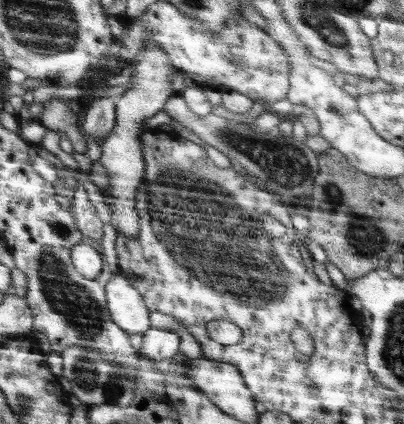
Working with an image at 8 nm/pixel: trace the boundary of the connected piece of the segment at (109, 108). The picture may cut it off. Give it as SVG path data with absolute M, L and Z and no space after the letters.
M112 97L96 98L90 105L83 121L84 131L96 139L106 139L115 126L115 107L116 101Z

